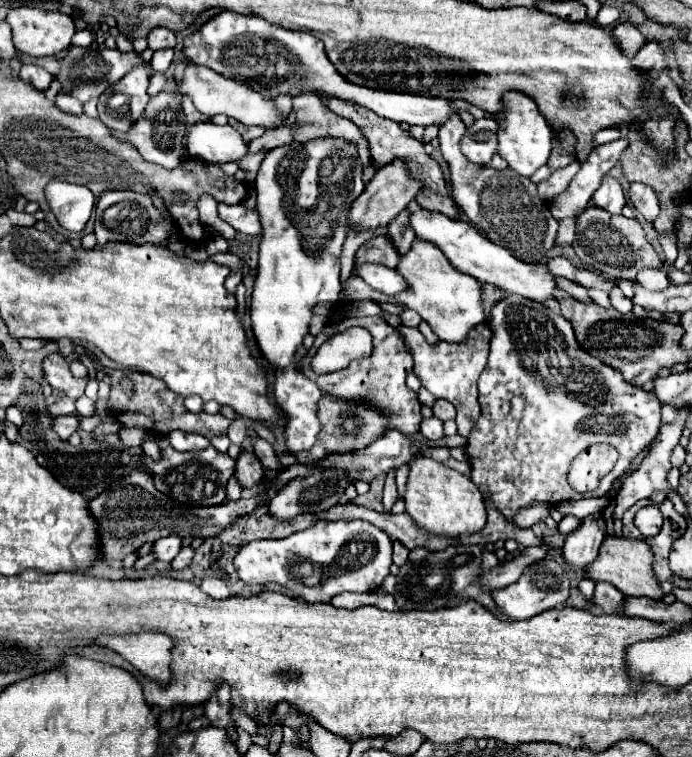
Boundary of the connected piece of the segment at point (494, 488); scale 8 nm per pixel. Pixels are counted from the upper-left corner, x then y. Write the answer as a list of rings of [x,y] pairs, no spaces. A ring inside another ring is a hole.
[[[507,294],[503,300],[499,300],[499,302],[497,302],[497,304],[491,308],[491,314],[489,314],[489,328],[493,330],[493,338],[491,338],[491,350],[489,350],[489,360],[487,360],[487,366],[485,366],[485,370],[483,370],[481,378],[479,378],[479,404],[481,404],[481,418],[477,420],[475,428],[471,430],[471,434],[469,434],[469,438],[467,438],[467,446],[465,446],[465,448],[467,448],[467,454],[469,454],[469,464],[471,464],[471,480],[477,480],[477,488],[481,490],[483,498],[485,498],[487,502],[491,502],[491,504],[493,504],[493,506],[495,506],[495,508],[497,508],[497,510],[499,510],[499,512],[501,512],[501,514],[503,514],[503,516],[505,516],[509,522],[513,522],[513,518],[515,518],[517,510],[521,510],[521,506],[533,506],[533,504],[559,504],[559,502],[563,502],[563,500],[581,500],[581,496],[583,496],[583,498],[597,498],[597,496],[605,496],[605,494],[611,490],[611,486],[613,486],[613,480],[615,480],[615,478],[621,474],[621,470],[619,470],[619,468],[623,468],[623,470],[625,470],[625,468],[629,466],[629,462],[631,462],[631,460],[633,460],[633,458],[635,458],[635,456],[637,456],[637,454],[639,454],[639,452],[641,452],[641,450],[643,450],[643,448],[645,448],[645,446],[647,446],[647,444],[649,444],[649,442],[651,442],[651,440],[657,436],[657,432],[659,432],[659,428],[661,428],[661,414],[659,414],[659,412],[661,412],[661,404],[659,404],[659,400],[653,396],[653,392],[647,392],[647,390],[643,390],[643,388],[637,388],[637,386],[631,386],[631,384],[627,384],[627,382],[621,378],[621,374],[617,374],[613,368],[605,366],[605,364],[603,364],[599,358],[593,358],[593,356],[589,356],[585,350],[581,350],[581,348],[577,346],[577,340],[575,340],[575,334],[573,334],[573,328],[571,328],[571,324],[569,324],[569,322],[567,322],[567,320],[565,320],[561,314],[555,314],[553,310],[549,310],[549,308],[541,306],[539,302],[533,302],[533,300],[521,298],[521,296],[515,296],[515,294]],[[523,350],[529,350],[529,366],[531,366],[531,368],[527,368],[527,366],[525,366],[525,362],[523,362],[523,358],[525,358],[525,354],[527,354],[527,352],[523,352]],[[597,442],[607,442],[607,444],[615,446],[615,448],[619,450],[619,454],[621,454],[621,464],[623,464],[623,462],[625,462],[625,464],[623,464],[623,466],[617,466],[617,470],[619,470],[619,472],[615,472],[615,470],[613,470],[613,474],[611,474],[609,478],[605,478],[605,480],[601,482],[601,488],[597,488],[595,492],[589,492],[589,494],[579,494],[579,492],[577,492],[577,490],[573,490],[573,488],[569,486],[569,482],[567,482],[569,464],[573,462],[573,458],[575,458],[575,456],[577,456],[581,450],[589,448],[591,444],[597,444]]]

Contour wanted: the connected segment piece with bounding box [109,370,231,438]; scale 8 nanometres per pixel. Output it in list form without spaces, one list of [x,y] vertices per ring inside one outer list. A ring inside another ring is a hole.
[[[109,370],[113,384],[111,384],[111,412],[123,426],[135,426],[143,428],[155,434],[169,434],[171,430],[185,430],[185,432],[197,432],[201,436],[213,438],[227,434],[227,428],[231,424],[229,418],[221,414],[207,414],[199,412],[193,414],[183,406],[183,398],[173,394],[159,378],[153,378],[151,374],[143,374],[137,370]],[[121,378],[129,378],[133,382],[133,394],[125,394],[121,390]]]

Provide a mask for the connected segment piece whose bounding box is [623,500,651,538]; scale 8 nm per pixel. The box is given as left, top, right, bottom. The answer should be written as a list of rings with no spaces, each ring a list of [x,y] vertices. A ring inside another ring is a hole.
[[[641,500],[641,502],[637,502],[635,506],[631,506],[625,514],[623,514],[623,536],[625,538],[643,538],[641,536],[641,532],[635,528],[635,524],[633,524],[633,516],[635,516],[635,512],[639,510],[639,508],[643,508],[643,506],[647,506],[647,504],[651,504],[649,500]]]

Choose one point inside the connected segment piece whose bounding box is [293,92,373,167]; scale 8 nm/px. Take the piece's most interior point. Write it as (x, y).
(316, 121)

